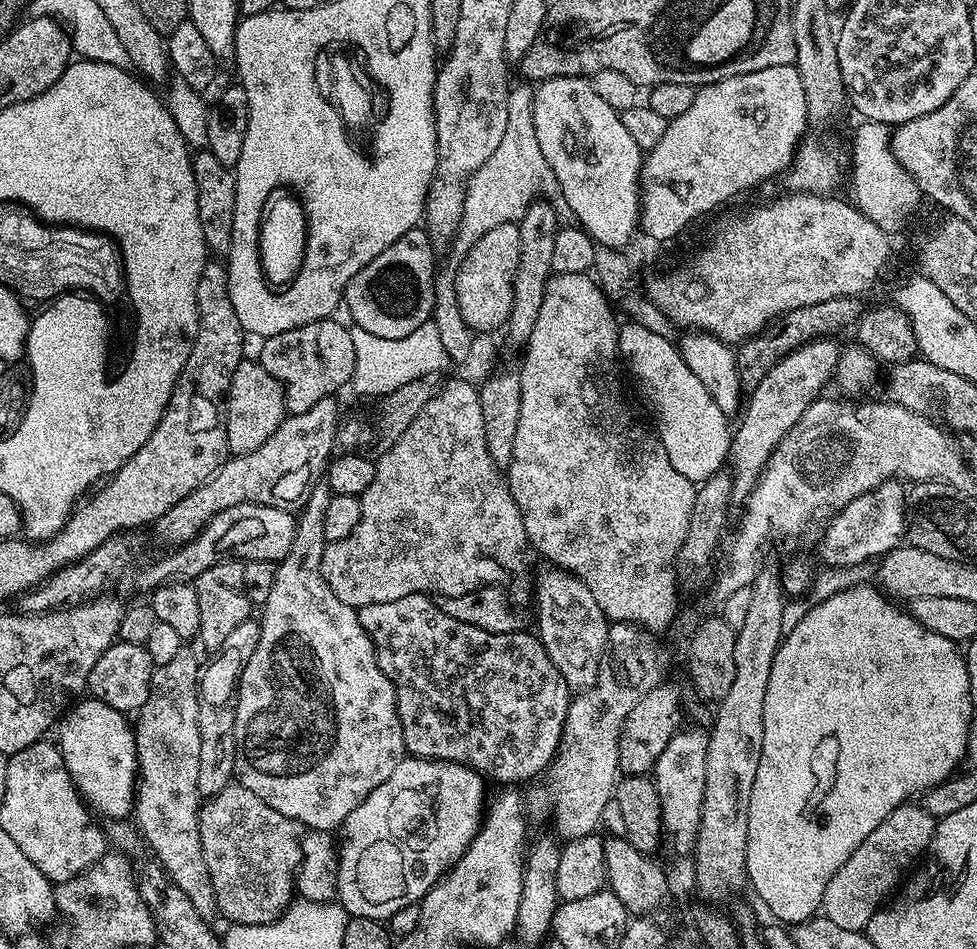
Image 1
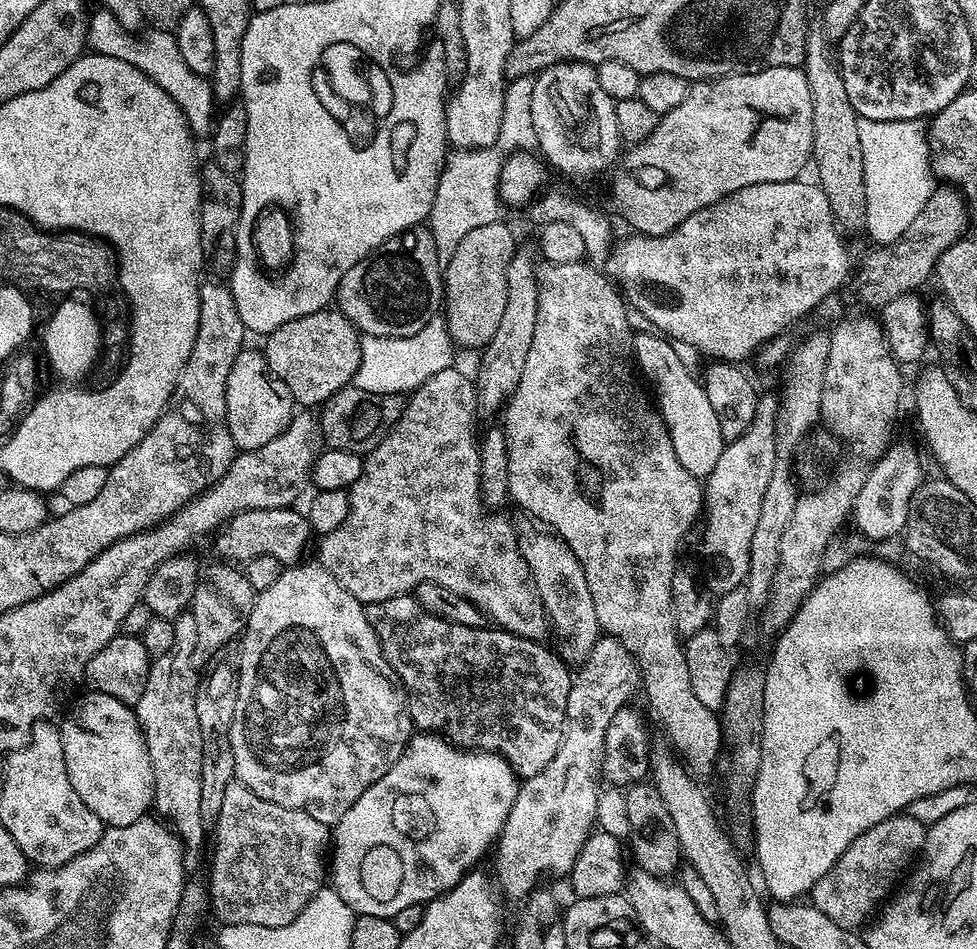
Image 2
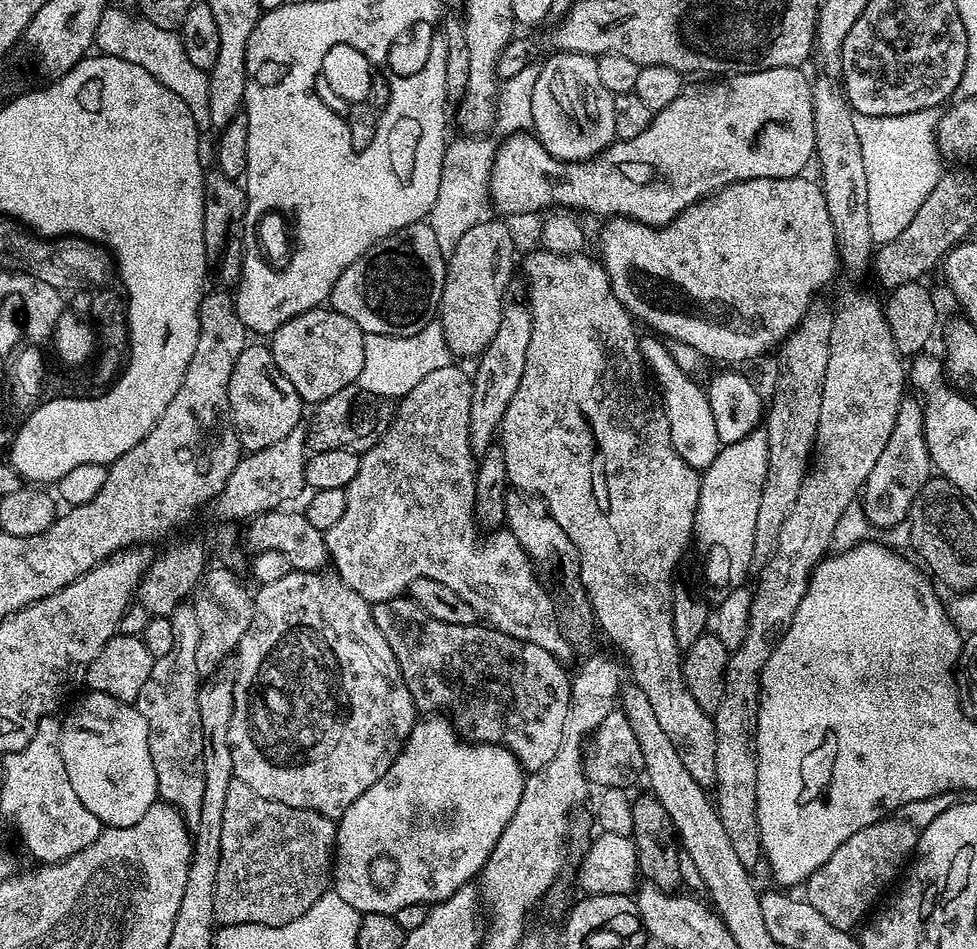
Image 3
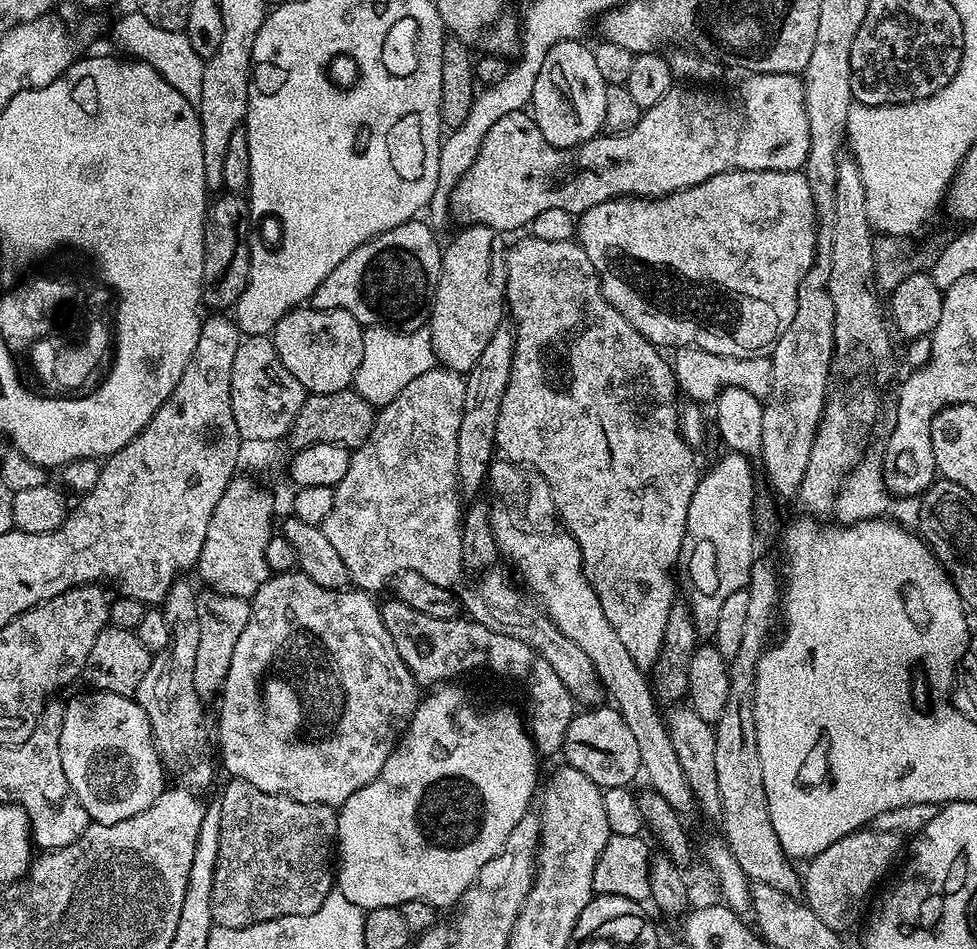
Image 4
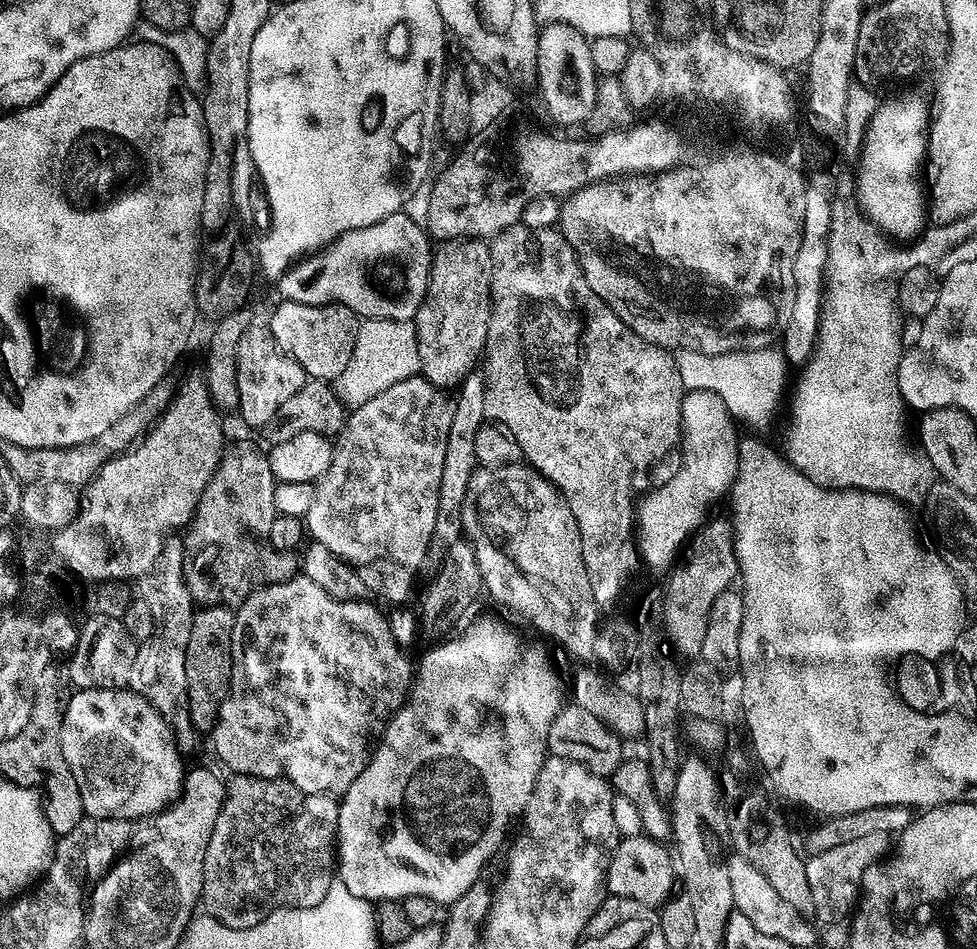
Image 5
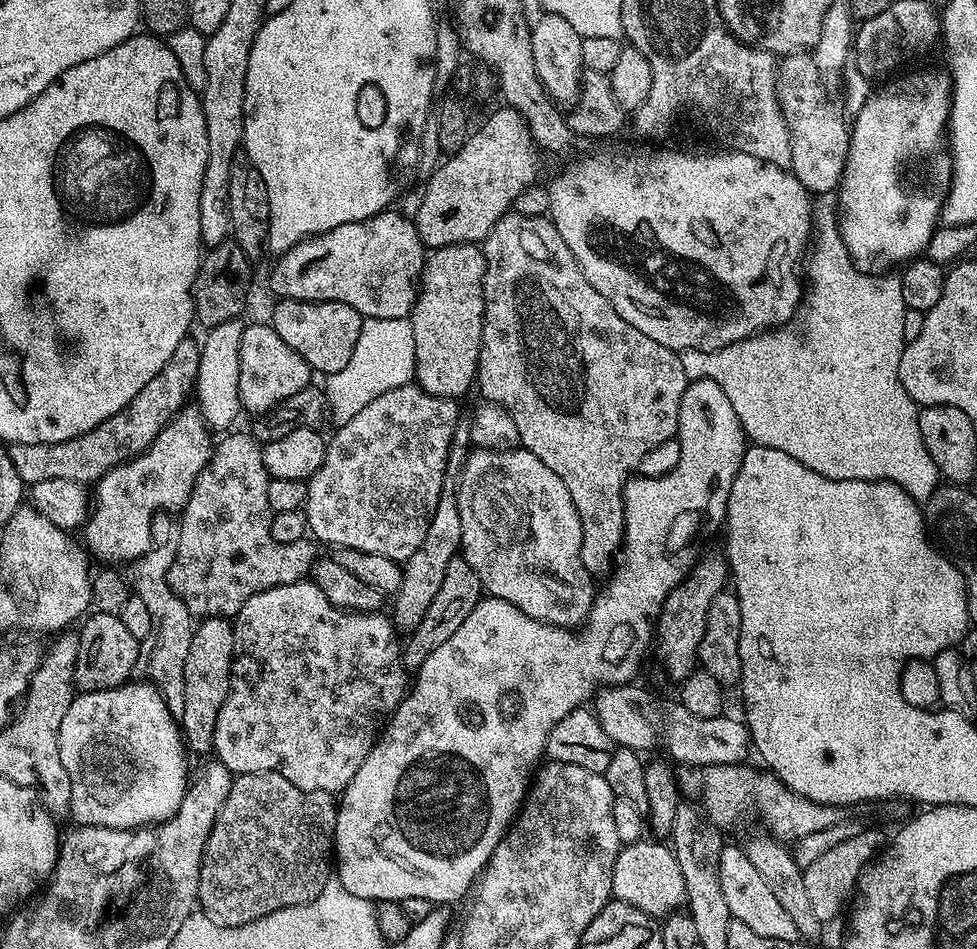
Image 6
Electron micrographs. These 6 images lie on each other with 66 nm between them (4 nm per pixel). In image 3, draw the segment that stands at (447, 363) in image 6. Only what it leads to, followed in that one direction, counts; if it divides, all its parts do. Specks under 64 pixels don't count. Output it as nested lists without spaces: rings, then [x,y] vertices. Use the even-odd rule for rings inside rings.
[[[500,218],[480,222],[463,234],[453,252],[446,257],[444,285],[438,319],[446,334],[448,349],[453,357],[479,357],[490,346],[490,338],[498,330],[500,315],[506,303],[504,291],[512,280],[512,259],[516,244],[512,232]]]

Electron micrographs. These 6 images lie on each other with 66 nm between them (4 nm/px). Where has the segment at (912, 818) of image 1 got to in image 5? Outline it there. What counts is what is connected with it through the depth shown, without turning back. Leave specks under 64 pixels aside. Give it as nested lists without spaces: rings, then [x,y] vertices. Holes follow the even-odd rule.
[[[866,834],[851,842],[842,842],[834,850],[826,850],[806,860],[806,879],[810,881],[810,898],[815,919],[821,925],[847,921],[860,899],[860,883],[872,866],[880,863],[890,852],[890,837],[886,834]]]

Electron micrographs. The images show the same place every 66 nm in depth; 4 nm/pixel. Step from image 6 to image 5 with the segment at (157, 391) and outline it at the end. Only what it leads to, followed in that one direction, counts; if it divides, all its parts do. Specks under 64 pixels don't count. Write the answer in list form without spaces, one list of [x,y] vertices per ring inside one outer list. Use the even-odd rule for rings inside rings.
[[[171,383],[158,385],[152,393],[143,400],[135,411],[124,417],[111,432],[105,434],[100,440],[92,440],[89,444],[79,444],[70,448],[24,448],[20,444],[4,444],[2,455],[6,458],[6,466],[14,474],[14,478],[21,485],[34,482],[62,482],[77,490],[83,489],[95,478],[96,472],[112,456],[136,443],[153,424],[156,423],[161,412],[172,401],[174,388]]]

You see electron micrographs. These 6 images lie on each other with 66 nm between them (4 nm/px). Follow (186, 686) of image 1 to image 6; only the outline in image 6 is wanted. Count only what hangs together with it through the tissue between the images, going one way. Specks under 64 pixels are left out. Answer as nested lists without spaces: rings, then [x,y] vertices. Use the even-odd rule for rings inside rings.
[[[168,514],[157,516],[152,522],[152,549],[142,559],[135,561],[134,567],[131,569],[131,571],[133,570],[132,576],[130,575],[130,584],[134,589],[134,594],[138,598],[142,598],[142,602],[146,602],[152,619],[152,634],[143,645],[142,659],[139,661],[138,668],[141,673],[144,671],[143,679],[160,691],[160,697],[165,700],[172,715],[177,718],[184,709],[184,667],[186,666],[186,654],[190,654],[190,638],[194,627],[193,614],[186,606],[184,599],[176,593],[173,581],[170,579],[174,572],[179,545],[179,523]]]

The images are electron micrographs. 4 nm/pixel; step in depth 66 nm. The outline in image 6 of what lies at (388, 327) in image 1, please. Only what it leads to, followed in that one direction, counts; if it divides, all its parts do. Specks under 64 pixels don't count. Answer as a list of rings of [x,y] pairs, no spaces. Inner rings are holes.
[[[385,210],[357,224],[338,226],[321,236],[309,236],[279,257],[272,268],[272,288],[286,300],[329,300],[354,306],[365,318],[408,318],[416,305],[426,249],[415,223],[397,210]]]

